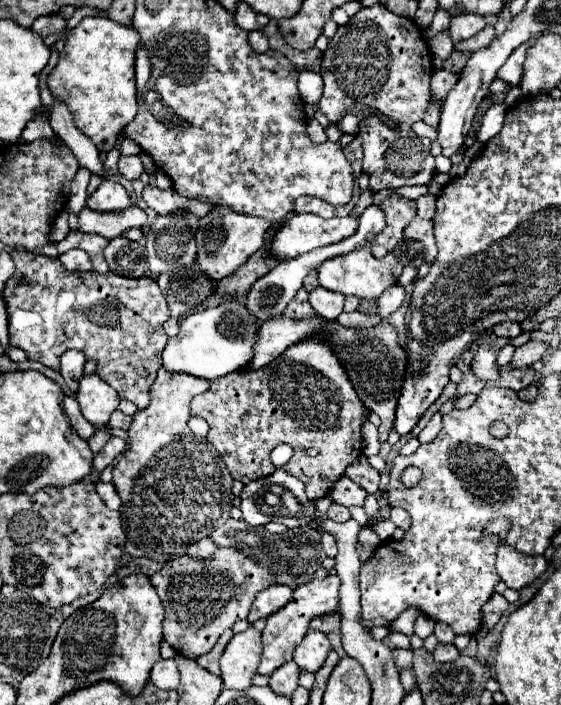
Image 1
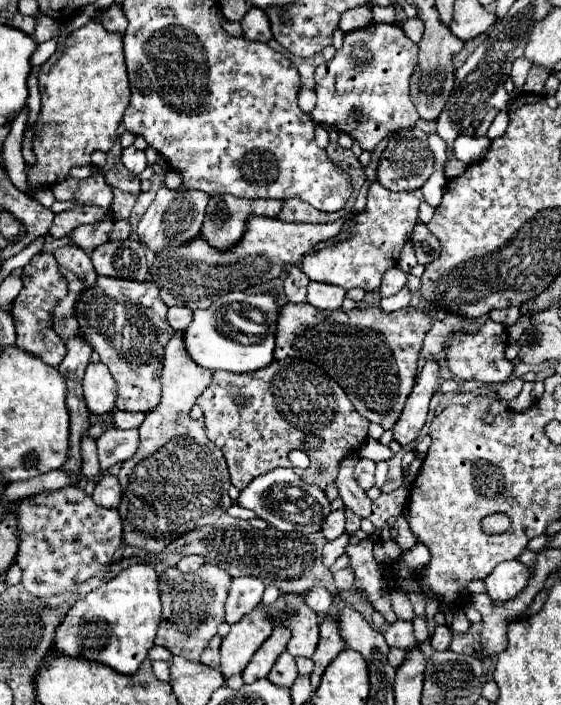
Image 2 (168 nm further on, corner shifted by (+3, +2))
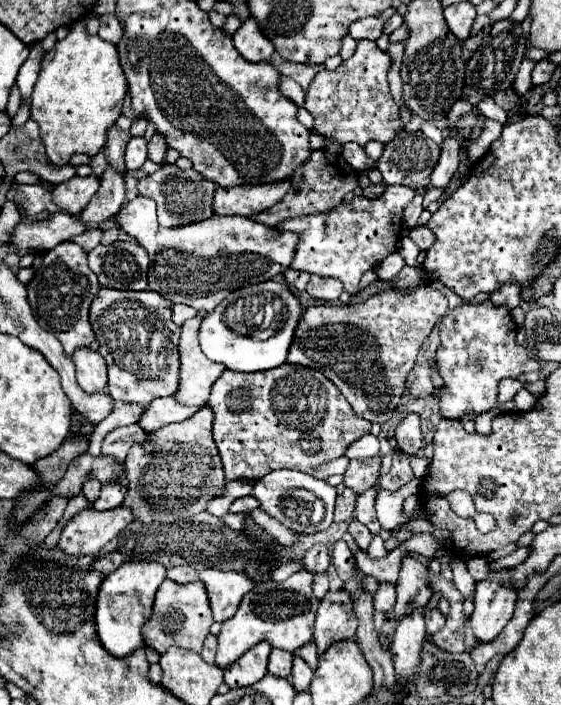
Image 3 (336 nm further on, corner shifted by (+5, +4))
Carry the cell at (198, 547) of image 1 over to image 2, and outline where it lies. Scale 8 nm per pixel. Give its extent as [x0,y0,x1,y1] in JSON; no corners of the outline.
[177,556,205,574]

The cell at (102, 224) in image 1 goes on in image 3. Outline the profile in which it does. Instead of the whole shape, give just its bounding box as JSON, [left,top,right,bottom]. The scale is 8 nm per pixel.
[11,212,85,250]

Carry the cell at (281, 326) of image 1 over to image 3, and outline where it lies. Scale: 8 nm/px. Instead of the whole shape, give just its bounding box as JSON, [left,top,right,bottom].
[287,284,447,424]

